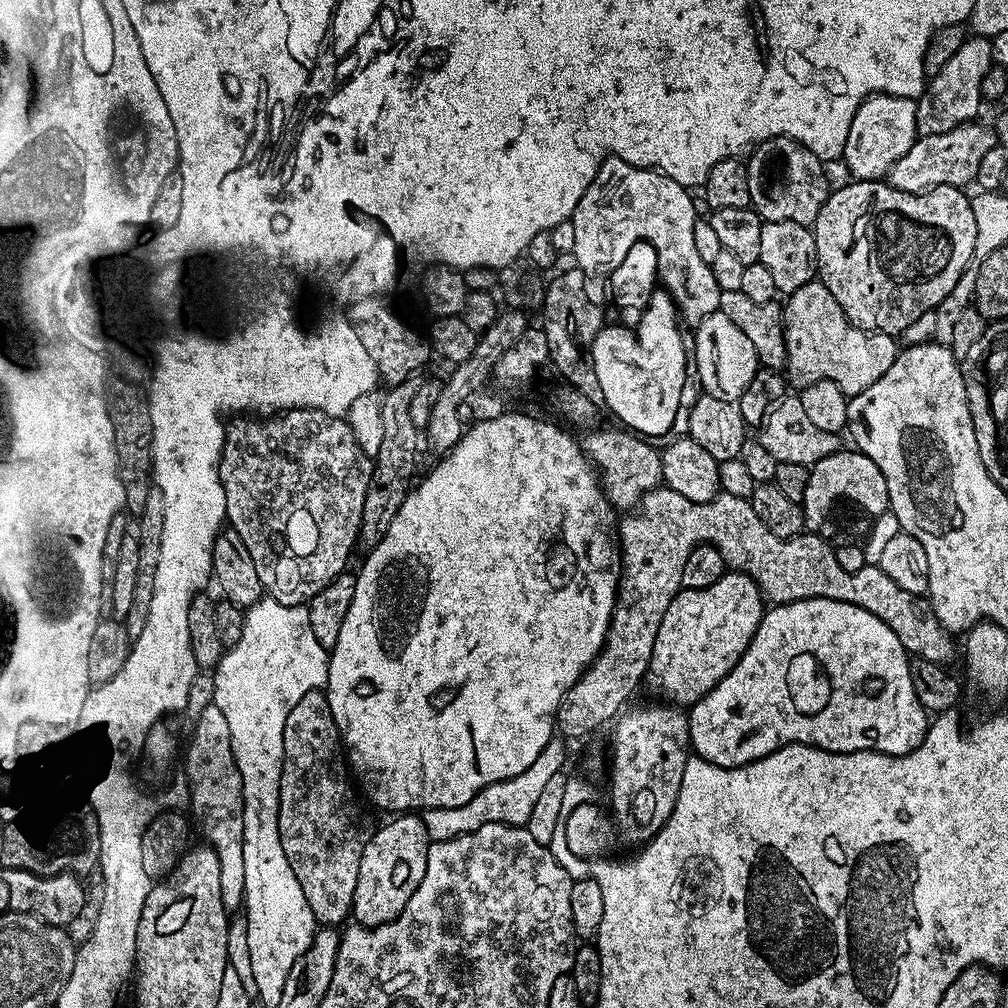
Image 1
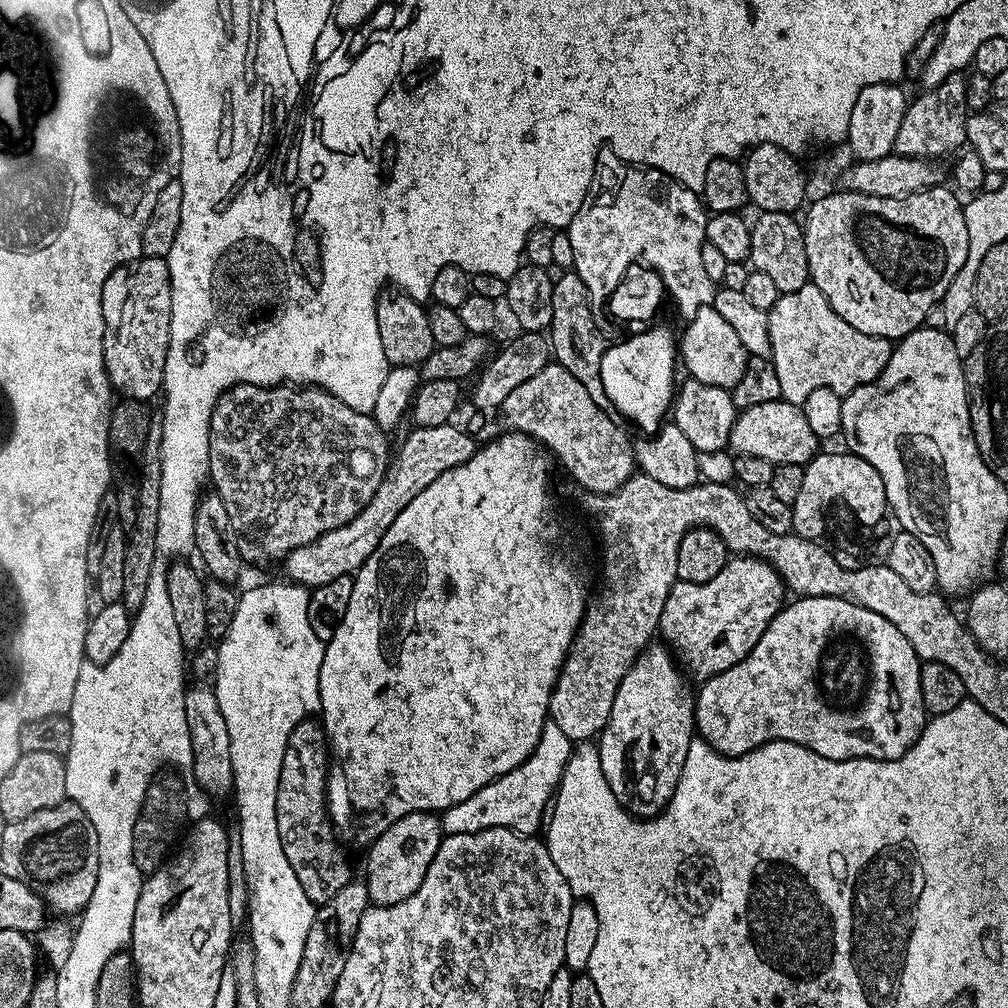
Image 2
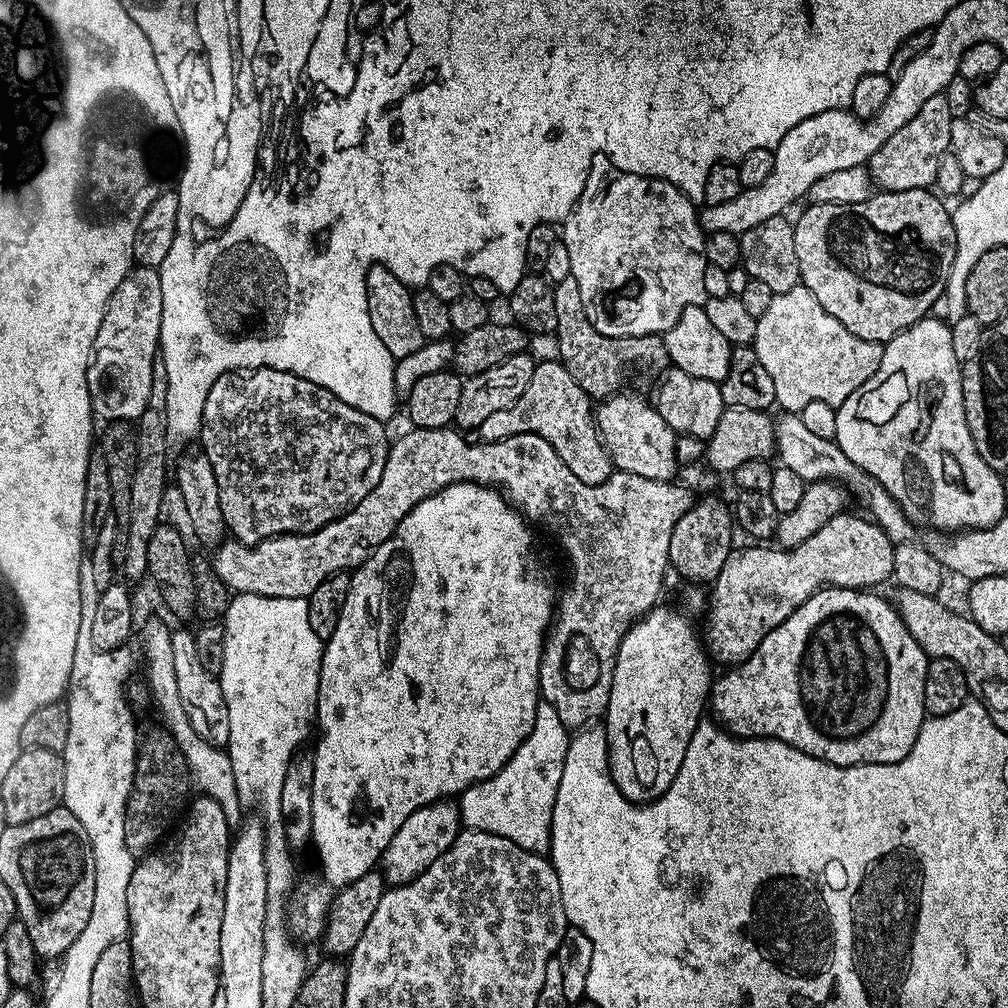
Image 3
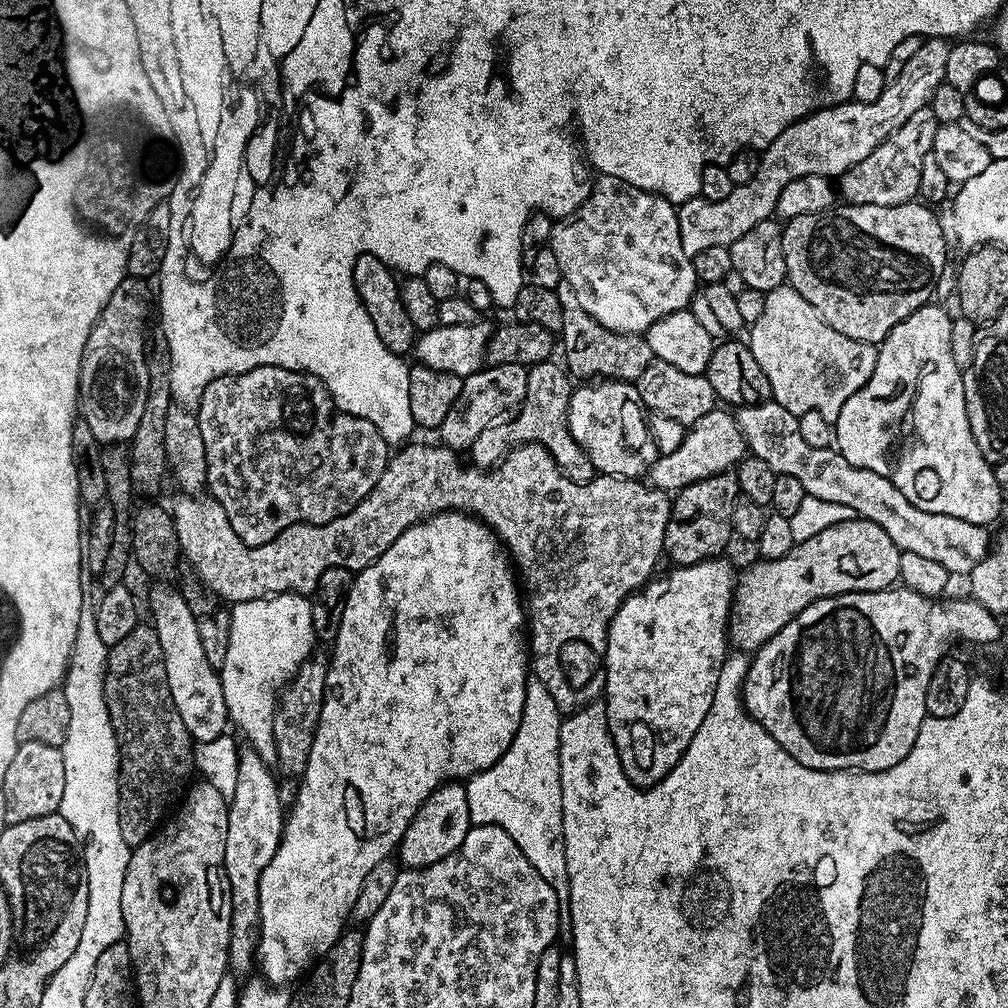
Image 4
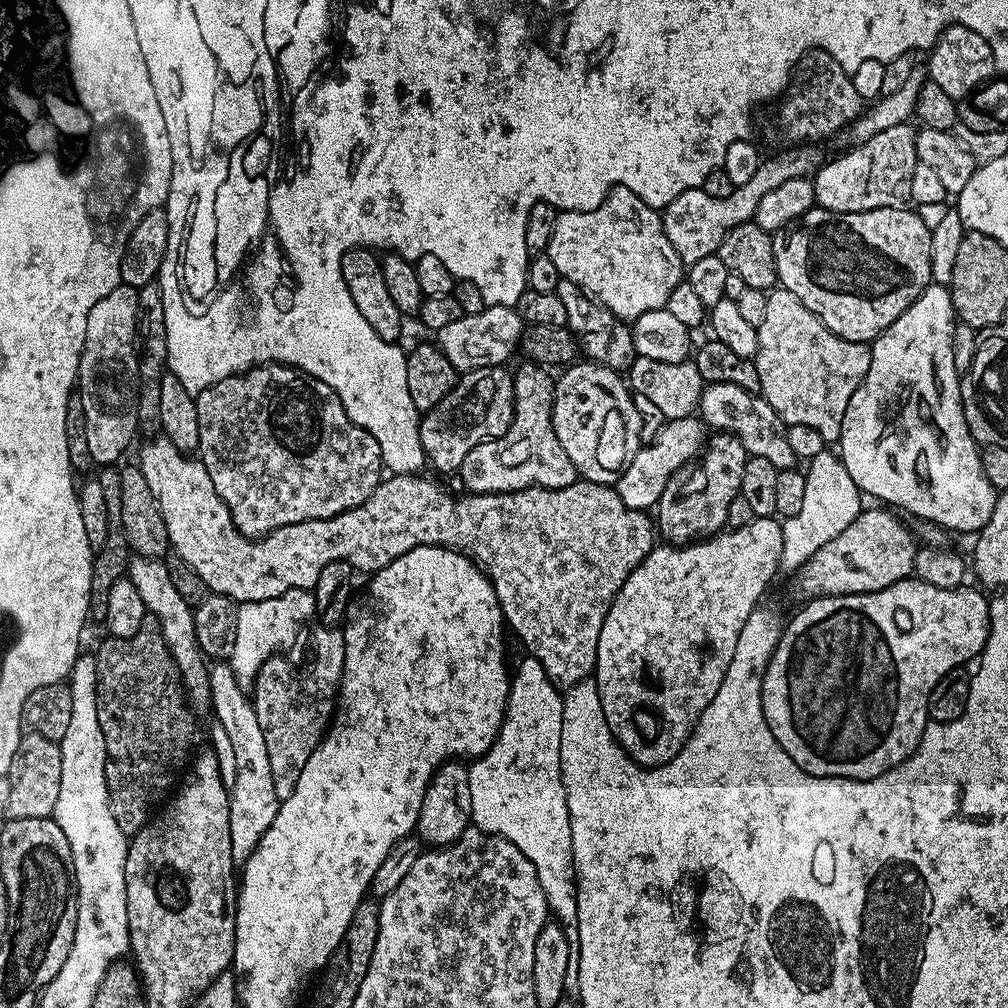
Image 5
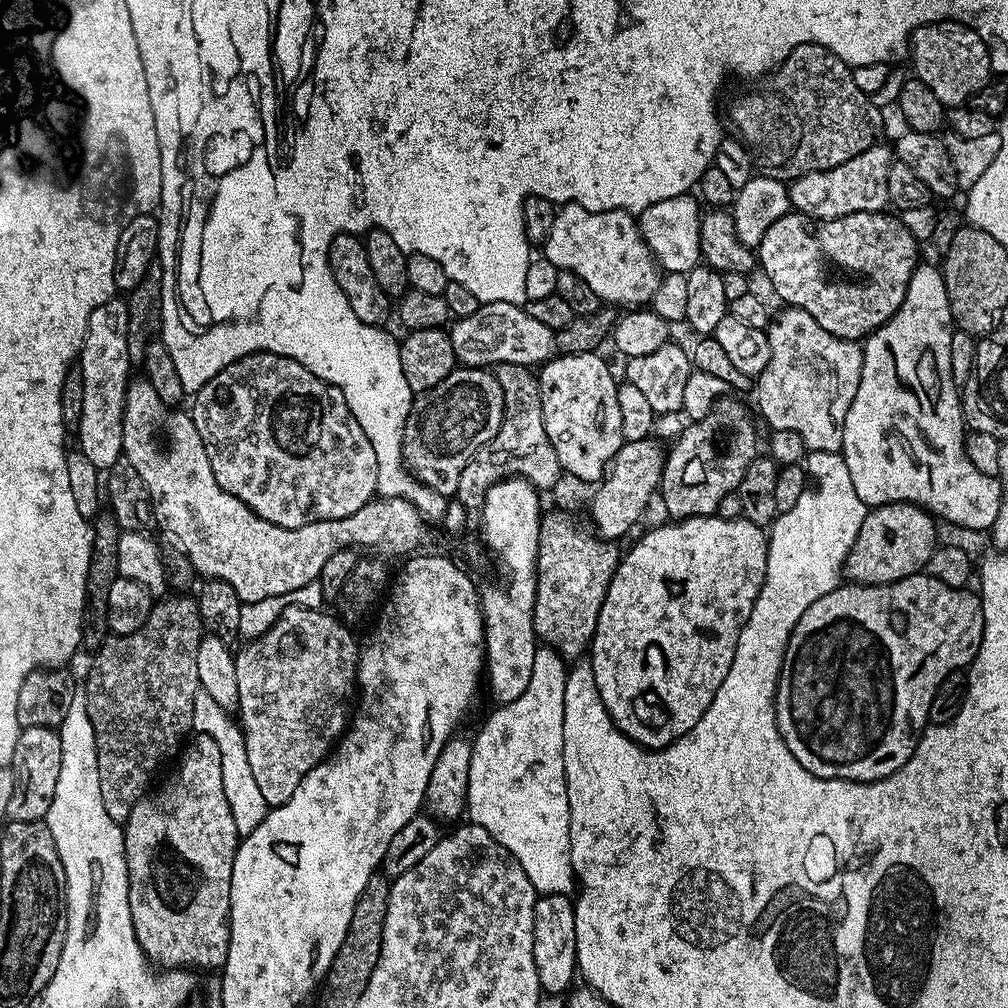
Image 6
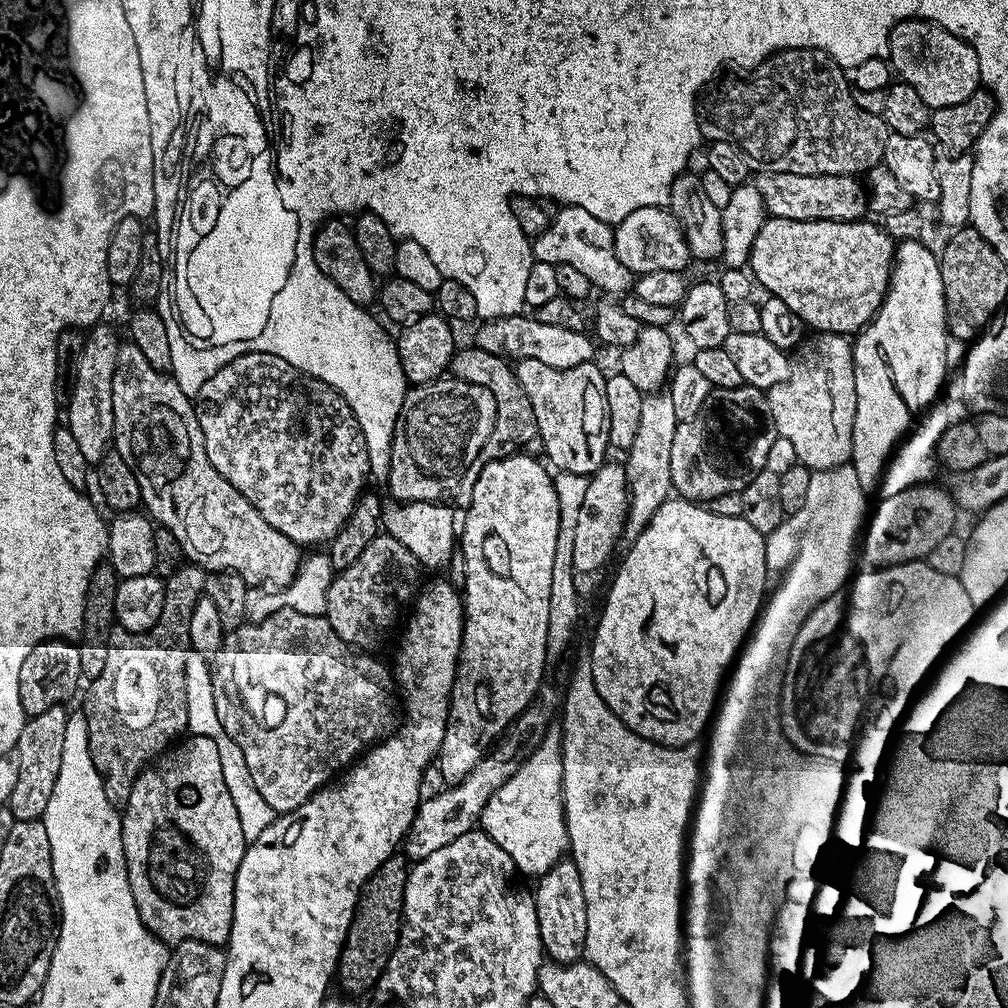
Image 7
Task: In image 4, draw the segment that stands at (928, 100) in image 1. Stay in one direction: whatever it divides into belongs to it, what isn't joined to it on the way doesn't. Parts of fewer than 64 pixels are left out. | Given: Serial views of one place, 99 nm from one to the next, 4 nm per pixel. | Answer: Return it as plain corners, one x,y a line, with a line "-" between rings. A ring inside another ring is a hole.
931,106
917,110
907,121
887,136
858,166
845,172
838,180
838,192
847,203
870,206
898,206
920,196
922,166
931,157
934,134
940,129

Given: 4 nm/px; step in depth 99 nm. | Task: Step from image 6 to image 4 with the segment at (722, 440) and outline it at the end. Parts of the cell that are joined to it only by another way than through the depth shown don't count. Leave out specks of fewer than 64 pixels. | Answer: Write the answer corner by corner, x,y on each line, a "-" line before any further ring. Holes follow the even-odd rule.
729,470
719,472
710,478
702,478
693,484
687,484
679,492
671,497
672,509
670,510
670,518
666,522
666,534
664,535
664,551
665,557
669,556
673,561
673,565
697,564
704,560
711,560
719,557
720,552
728,544
728,539
733,539
732,531
732,511
734,510
734,502
736,497
740,495
740,487
736,481
735,471

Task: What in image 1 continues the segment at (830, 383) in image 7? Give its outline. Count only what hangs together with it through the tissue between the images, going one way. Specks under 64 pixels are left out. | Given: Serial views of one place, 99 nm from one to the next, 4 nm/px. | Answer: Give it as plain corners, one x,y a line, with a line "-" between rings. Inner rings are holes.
819,279
812,280
797,292
787,297
782,319
784,322
784,346
786,349
786,372
793,389
802,390
814,382
829,380
842,389
844,395
851,398
866,386
874,386
898,355
898,347
891,335
886,332
869,332
859,328
846,318
842,306
826,290

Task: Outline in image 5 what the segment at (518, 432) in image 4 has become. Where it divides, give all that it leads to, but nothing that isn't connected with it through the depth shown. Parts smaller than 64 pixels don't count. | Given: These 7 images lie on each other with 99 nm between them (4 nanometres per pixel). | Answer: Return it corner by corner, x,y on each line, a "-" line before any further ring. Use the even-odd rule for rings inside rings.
524,362
520,369
515,369
512,377
512,385
514,386
514,406
512,407
512,421
506,430
506,434
495,437
491,440
484,440
478,446
474,446
474,450
470,450
470,454
466,454
466,458
462,461
462,466
458,470
458,477
465,484
469,493
475,494
477,492
517,492
522,488
565,488
571,484
577,483
578,473
574,462
570,462
566,450
562,450
562,442
558,442
558,434
554,434
554,426
552,425
552,394
554,391
553,377
548,377
550,374
547,367
541,367
539,364

